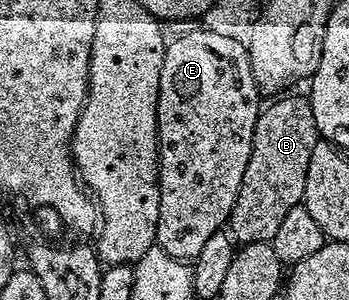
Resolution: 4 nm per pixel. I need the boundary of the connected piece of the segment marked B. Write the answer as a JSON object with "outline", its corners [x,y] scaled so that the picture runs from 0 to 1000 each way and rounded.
{"outline":[[[819,313],[819,330],[797,327],[771,360],[751,367],[736,390],[719,523],[708,537],[708,563],[696,577],[696,603],[685,617],[685,643],[673,683],[656,713],[650,747],[665,793],[682,813],[771,810],[799,767],[799,747],[840,690],[854,687],[874,657],[874,607],[880,603],[880,550],[891,537],[891,510],[914,470],[914,440],[903,417],[903,377],[891,363],[883,327],[865,317]]]}

